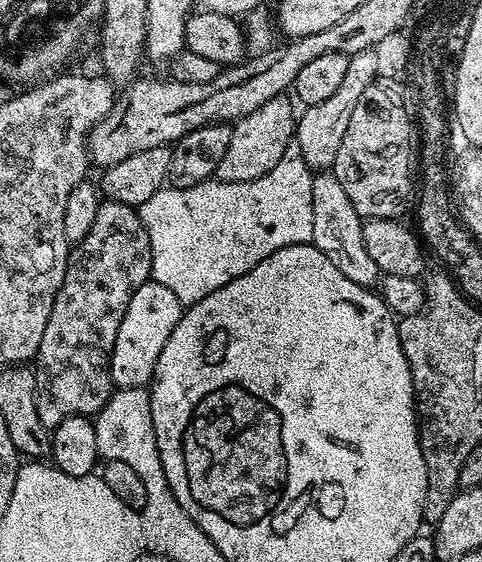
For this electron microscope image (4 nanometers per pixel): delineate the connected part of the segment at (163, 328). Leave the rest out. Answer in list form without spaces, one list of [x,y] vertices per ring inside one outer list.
[[[150,279],[133,292],[109,356],[109,374],[117,389],[139,389],[152,382],[159,351],[163,351],[167,339],[171,339],[171,331],[175,331],[182,312],[181,301],[175,299],[171,287],[163,287],[163,283]]]

